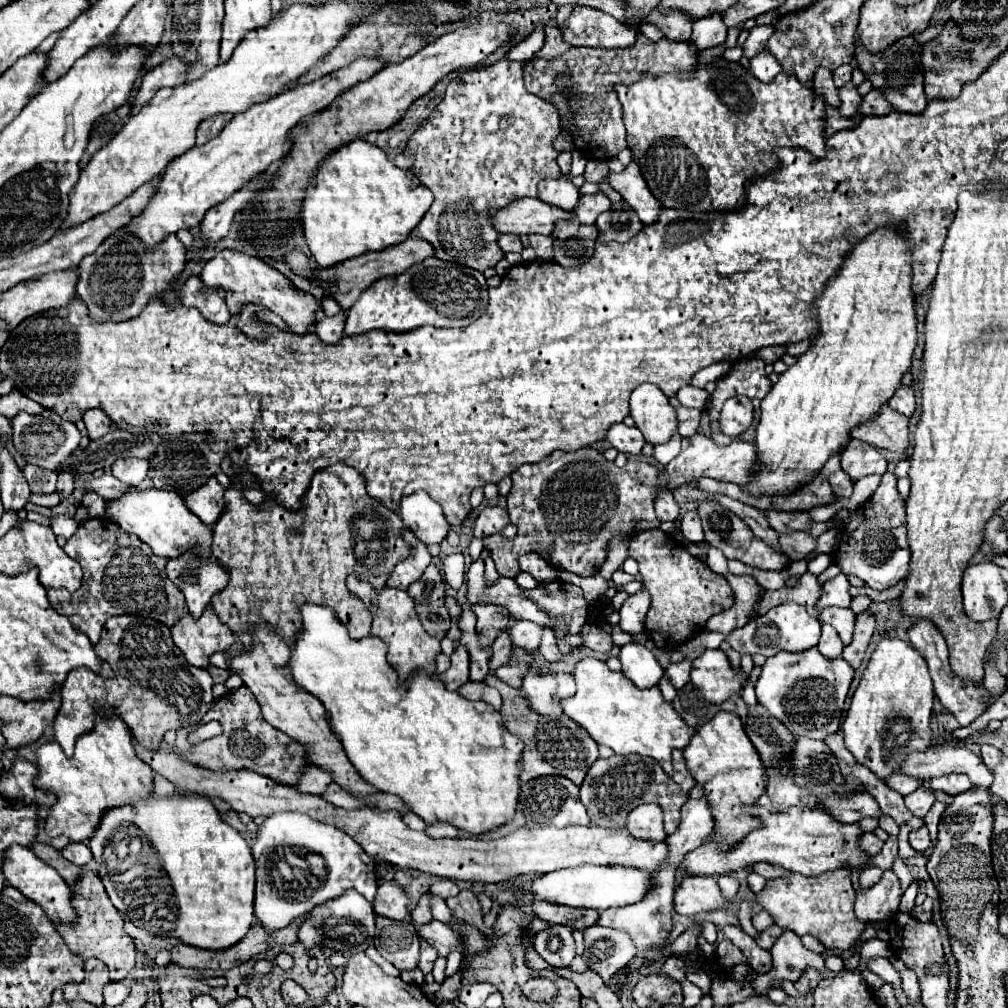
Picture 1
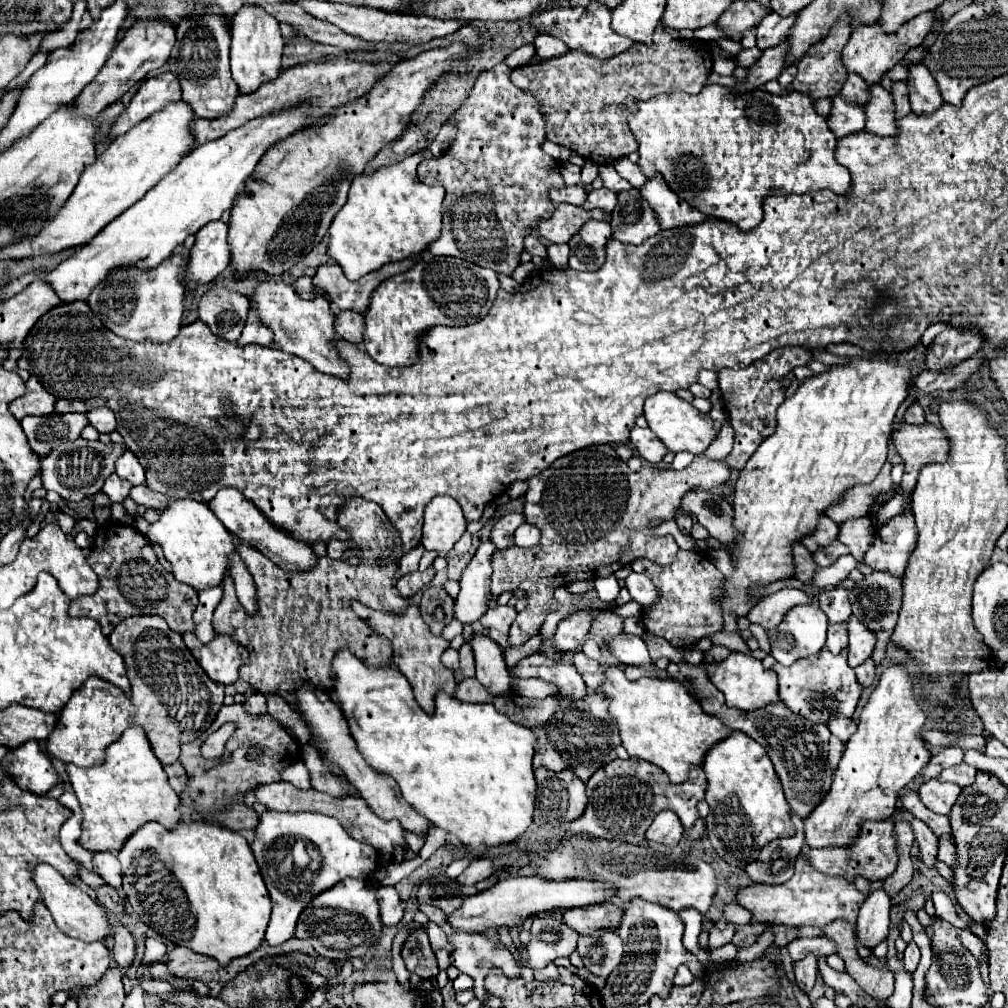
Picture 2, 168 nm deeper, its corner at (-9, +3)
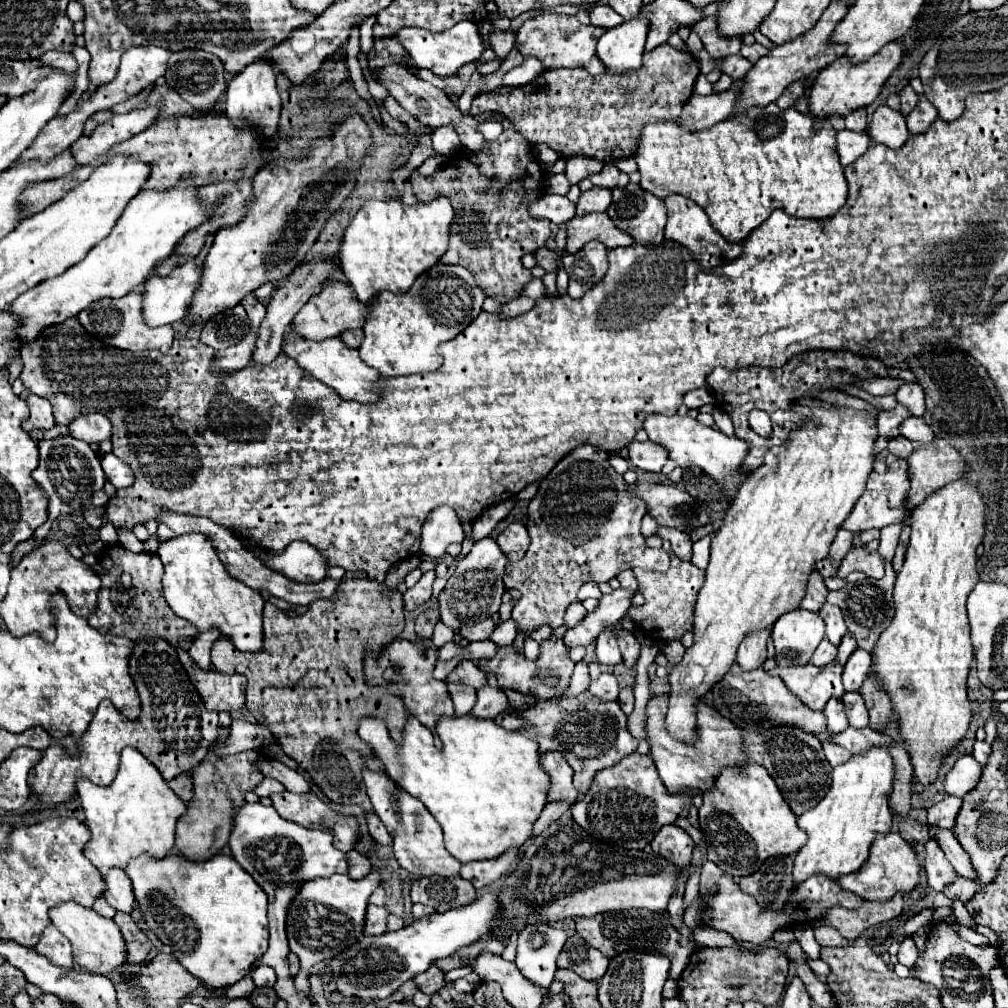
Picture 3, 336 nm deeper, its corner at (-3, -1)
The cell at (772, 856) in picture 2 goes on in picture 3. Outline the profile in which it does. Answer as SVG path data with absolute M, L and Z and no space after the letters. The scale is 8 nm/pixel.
M792 857L768 859L754 875L738 879L738 885L764 909L784 907L792 893Z

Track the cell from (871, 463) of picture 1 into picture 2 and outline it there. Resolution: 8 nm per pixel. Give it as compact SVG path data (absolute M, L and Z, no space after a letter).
M884 463L884 467L880 469L880 473L876 475L876 479L872 483L858 483L854 487L850 487L836 505L830 505L824 513L836 521L836 523L844 523L848 519L856 519L856 517L864 517L868 515L876 495L880 491L886 491L886 501L892 497L892 483L890 483L890 469L892 463Z

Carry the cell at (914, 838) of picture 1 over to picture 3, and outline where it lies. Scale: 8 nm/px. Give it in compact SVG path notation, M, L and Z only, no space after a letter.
M930 839L926 843L924 871L926 871L926 881L934 891L944 891L950 883L954 883L954 879L958 875L934 839Z

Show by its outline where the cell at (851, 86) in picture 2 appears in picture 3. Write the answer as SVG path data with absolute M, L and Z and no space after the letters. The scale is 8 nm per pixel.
M866 109L852 111L852 115L848 115L848 119L846 119L846 129L848 129L848 131L866 131L866 129L868 129Z

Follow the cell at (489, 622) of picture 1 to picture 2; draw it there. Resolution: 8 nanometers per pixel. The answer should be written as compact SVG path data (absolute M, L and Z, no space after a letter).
M504 605L504 607L494 607L488 609L482 619L478 623L474 623L474 631L492 637L502 649L508 647L508 629L510 623L516 619L516 609L512 605Z

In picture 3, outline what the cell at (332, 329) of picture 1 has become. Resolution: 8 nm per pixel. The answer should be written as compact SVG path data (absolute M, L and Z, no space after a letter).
M352 329L352 331L344 331L344 333L340 333L340 339L348 345L348 347L352 347L352 349L358 349L360 347L360 343L362 343L362 329Z

